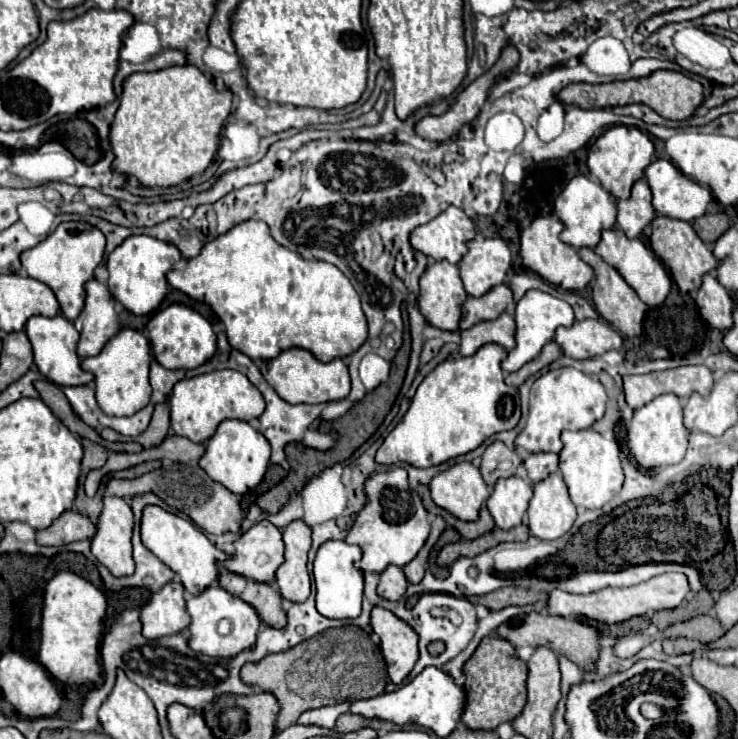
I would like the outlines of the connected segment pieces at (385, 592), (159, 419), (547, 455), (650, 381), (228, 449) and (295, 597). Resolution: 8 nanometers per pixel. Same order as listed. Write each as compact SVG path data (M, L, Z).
M388 566L382 574L380 574L380 582L378 582L378 594L386 600L396 602L398 598L404 596L408 588L408 580L404 576L404 570L400 566Z
M158 404L154 408L154 414L152 414L152 422L150 426L136 438L138 444L142 444L144 448L152 448L152 446L158 446L170 432L170 410L168 410L168 404Z
M534 452L524 458L524 466L528 470L530 480L536 484L548 478L552 472L558 470L558 454L554 452Z
M680 366L662 372L648 372L642 376L624 376L624 394L630 408L642 408L660 394L676 394L688 398L694 392L708 396L714 376L706 366Z
M224 420L218 430L206 444L206 452L200 458L200 468L214 480L224 484L234 494L246 494L256 488L266 474L270 464L270 444L268 440L254 430L248 422L242 420Z
M294 520L282 530L282 540L286 546L284 564L276 570L276 582L280 596L290 602L304 602L310 596L310 576L308 576L308 550L312 530L302 522Z

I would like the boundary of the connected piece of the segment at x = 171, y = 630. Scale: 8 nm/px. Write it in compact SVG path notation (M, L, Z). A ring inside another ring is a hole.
M178 580L168 582L140 608L142 634L150 640L178 634L188 628L188 612L184 604L184 586Z

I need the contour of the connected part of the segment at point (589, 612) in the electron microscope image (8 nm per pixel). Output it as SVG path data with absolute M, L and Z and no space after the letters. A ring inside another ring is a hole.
M670 572L670 574L656 576L644 584L636 584L636 586L628 586L628 588L602 588L592 594L568 594L562 590L552 590L546 608L552 616L584 616L588 620L616 624L616 622L624 622L634 616L650 616L656 610L676 608L682 604L688 590L690 588L688 588L686 576Z

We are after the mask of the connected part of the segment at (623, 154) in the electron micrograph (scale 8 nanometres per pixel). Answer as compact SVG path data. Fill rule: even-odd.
M612 126L602 136L598 136L596 142L590 146L588 168L590 168L590 174L596 176L600 184L616 200L622 200L630 196L632 184L644 176L644 168L650 164L652 154L654 154L654 144L642 130L634 126Z

